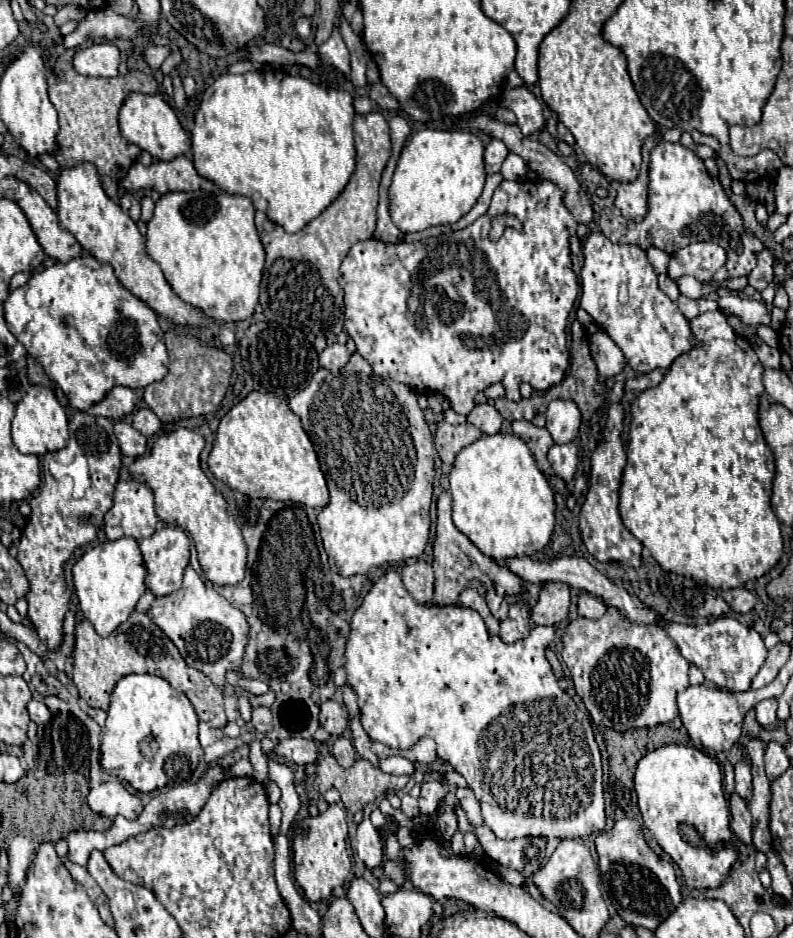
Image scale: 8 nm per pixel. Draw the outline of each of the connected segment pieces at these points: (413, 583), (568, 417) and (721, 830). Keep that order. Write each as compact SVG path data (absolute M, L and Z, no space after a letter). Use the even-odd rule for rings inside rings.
M425 560L409 562L401 572L401 580L405 582L405 588L409 590L409 594L413 594L413 598L417 598L417 602L431 604L431 600L433 600L433 568L431 568L431 564L427 564Z
M553 400L545 412L547 430L555 444L571 442L581 426L581 412L573 400Z
M667 744L639 760L635 770L635 792L647 830L681 868L685 884L689 888L717 888L737 860L737 852L731 844L731 812L723 796L723 774L719 764L693 746ZM681 826L693 826L703 846L691 846L683 840Z

